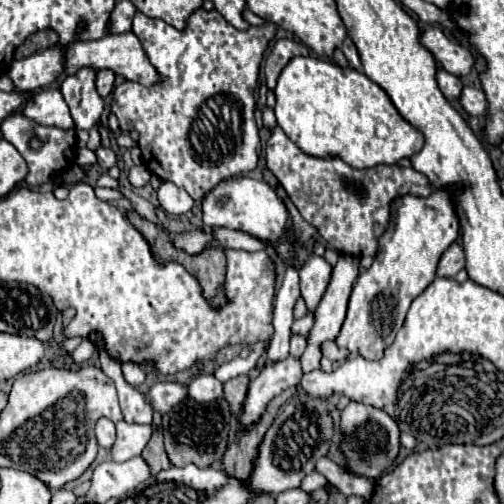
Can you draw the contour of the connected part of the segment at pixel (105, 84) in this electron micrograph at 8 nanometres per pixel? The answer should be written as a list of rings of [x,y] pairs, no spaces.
[[[102,69],[102,71],[98,73],[98,77],[96,77],[96,87],[98,87],[98,93],[100,93],[102,97],[106,97],[106,95],[114,89],[114,79],[116,79],[116,75],[114,75],[114,71],[110,71],[110,69]]]

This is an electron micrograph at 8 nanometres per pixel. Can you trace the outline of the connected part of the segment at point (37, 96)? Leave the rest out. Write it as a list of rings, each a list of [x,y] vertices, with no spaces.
[[[40,89],[22,107],[22,115],[36,121],[38,125],[52,125],[62,129],[74,129],[68,105],[58,89]]]

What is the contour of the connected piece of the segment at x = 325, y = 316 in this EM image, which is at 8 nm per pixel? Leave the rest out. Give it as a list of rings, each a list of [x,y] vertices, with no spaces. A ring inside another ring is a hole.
[[[340,255],[336,267],[332,269],[332,281],[330,281],[330,285],[328,285],[328,289],[326,289],[326,293],[324,293],[324,297],[322,297],[322,301],[320,301],[316,313],[314,313],[314,325],[312,325],[312,329],[308,333],[308,339],[306,339],[308,345],[306,345],[304,355],[300,357],[302,373],[310,373],[310,371],[318,369],[320,359],[322,359],[322,343],[326,339],[334,341],[340,335],[340,327],[346,319],[346,309],[348,309],[348,299],[350,299],[350,293],[352,293],[352,283],[358,277],[358,267],[360,267],[360,261],[356,257]]]

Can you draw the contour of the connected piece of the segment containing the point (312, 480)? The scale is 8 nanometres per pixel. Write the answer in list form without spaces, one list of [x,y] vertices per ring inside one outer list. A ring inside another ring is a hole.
[[[314,473],[314,477],[306,477],[306,485],[302,485],[302,489],[306,491],[316,491],[316,489],[322,489],[328,485],[328,479],[320,473]]]

